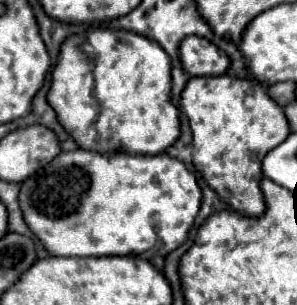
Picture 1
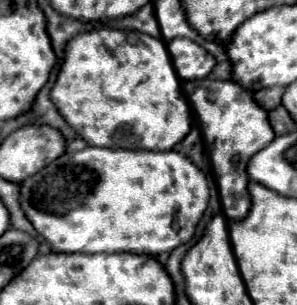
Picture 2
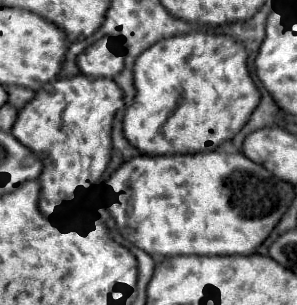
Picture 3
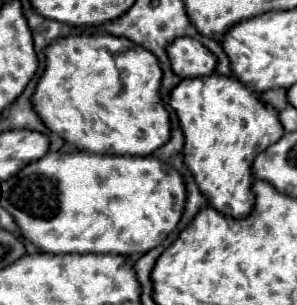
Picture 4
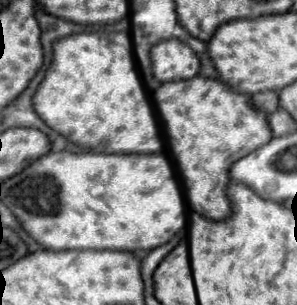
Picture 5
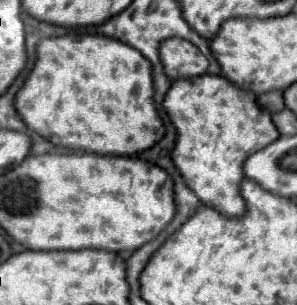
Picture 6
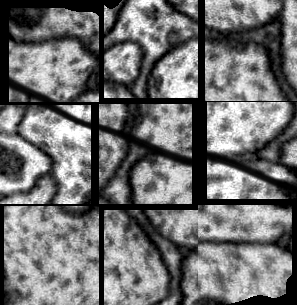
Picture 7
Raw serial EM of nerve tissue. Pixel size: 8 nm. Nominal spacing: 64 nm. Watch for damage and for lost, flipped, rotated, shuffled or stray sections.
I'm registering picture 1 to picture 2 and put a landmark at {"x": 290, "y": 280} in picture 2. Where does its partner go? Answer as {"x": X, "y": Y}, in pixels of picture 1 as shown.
{"x": 296, "y": 278}

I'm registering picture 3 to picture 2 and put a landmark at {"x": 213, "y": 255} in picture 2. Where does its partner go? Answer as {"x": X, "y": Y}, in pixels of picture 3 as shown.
{"x": 96, "y": 258}

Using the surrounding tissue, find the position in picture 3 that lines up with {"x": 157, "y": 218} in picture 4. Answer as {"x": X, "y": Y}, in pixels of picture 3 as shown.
{"x": 139, "y": 218}

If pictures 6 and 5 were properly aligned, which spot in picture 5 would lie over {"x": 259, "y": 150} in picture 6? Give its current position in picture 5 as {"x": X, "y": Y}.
{"x": 245, "y": 153}

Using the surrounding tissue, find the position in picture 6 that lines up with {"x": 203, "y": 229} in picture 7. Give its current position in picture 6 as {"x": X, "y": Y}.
{"x": 91, "y": 236}

